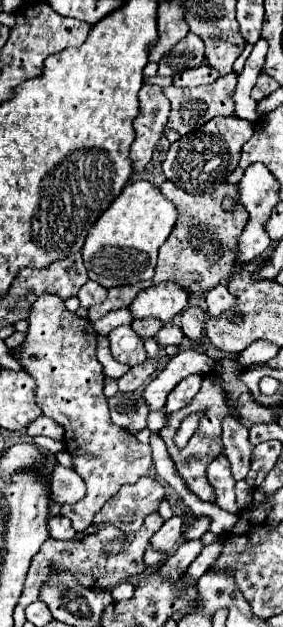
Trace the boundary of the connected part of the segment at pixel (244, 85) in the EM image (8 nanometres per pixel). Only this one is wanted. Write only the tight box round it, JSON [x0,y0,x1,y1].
[235,39,267,121]

